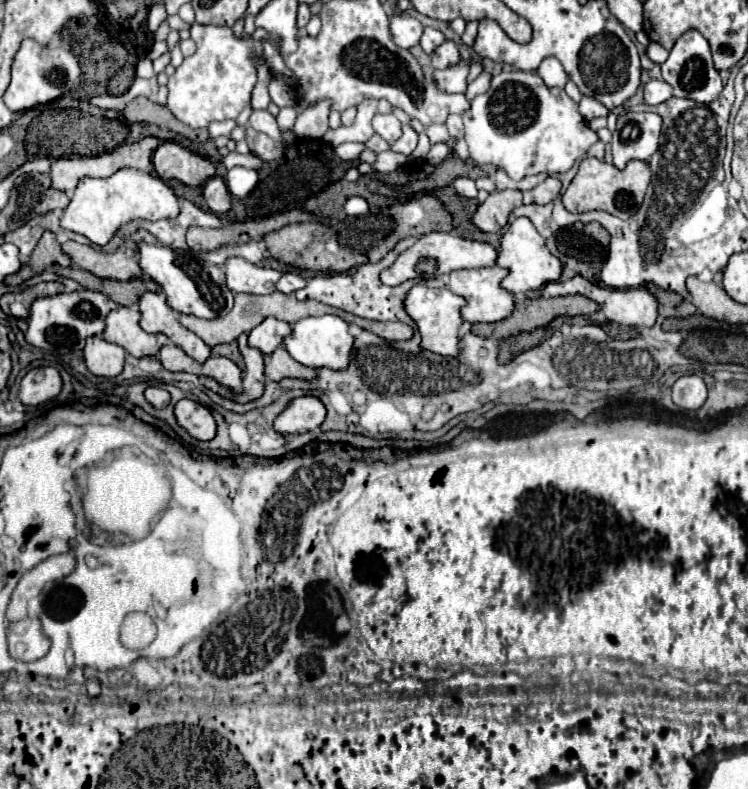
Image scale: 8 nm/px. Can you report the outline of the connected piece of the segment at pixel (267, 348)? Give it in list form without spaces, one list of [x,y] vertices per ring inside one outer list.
[[[274,317],[264,319],[258,327],[254,327],[248,335],[248,345],[260,349],[264,355],[272,353],[272,349],[280,347],[284,343],[284,337],[292,333],[292,327],[284,321],[278,321]]]

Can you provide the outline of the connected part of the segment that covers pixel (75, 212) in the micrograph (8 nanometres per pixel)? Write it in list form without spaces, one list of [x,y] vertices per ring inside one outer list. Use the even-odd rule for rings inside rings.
[[[126,167],[106,179],[84,177],[76,187],[70,205],[64,209],[64,217],[60,219],[60,225],[68,231],[88,237],[92,243],[104,247],[106,243],[112,241],[116,231],[122,225],[126,225],[128,221],[174,219],[178,213],[180,213],[178,197],[162,179],[158,179],[156,175]]]

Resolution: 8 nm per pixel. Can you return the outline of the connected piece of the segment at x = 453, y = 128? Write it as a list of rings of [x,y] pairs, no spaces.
[[[450,115],[450,117],[448,117],[448,121],[446,121],[446,125],[448,125],[448,131],[450,131],[448,145],[450,145],[450,147],[454,147],[454,143],[456,143],[460,137],[464,137],[462,115]]]

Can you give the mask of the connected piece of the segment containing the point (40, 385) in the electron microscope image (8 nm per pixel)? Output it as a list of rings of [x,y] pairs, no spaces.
[[[36,367],[24,375],[18,399],[24,405],[40,405],[48,399],[54,399],[60,393],[60,389],[62,379],[54,367]]]

